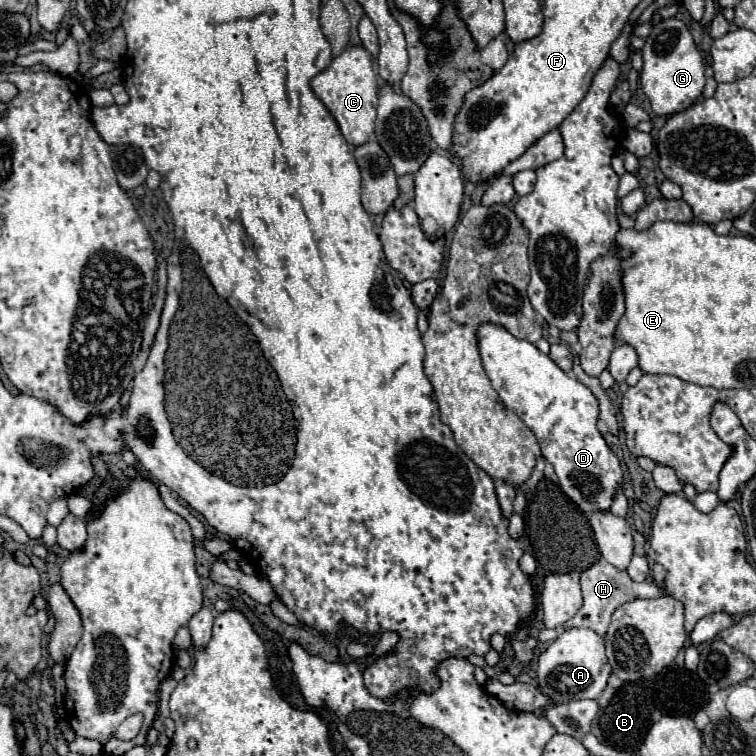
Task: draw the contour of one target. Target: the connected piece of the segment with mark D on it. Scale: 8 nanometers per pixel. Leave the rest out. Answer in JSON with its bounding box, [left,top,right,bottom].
[477,323,623,511]

